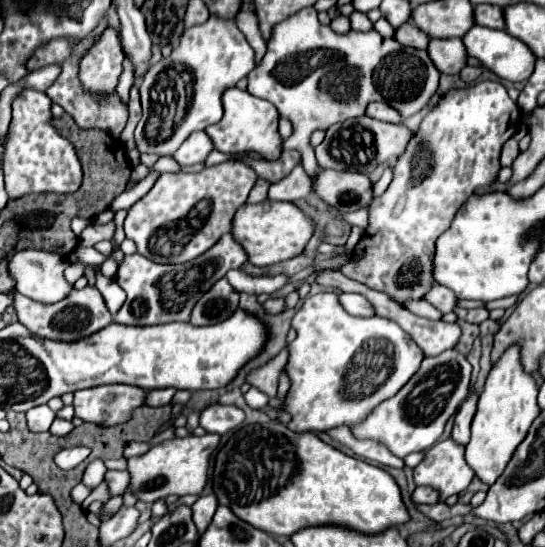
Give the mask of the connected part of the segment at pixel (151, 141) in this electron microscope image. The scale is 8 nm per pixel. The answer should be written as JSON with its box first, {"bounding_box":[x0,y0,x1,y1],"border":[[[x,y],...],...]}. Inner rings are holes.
{"bounding_box":[136,19,256,155],"border":[[[208,19],[184,31],[170,57],[158,61],[140,85],[142,119],[136,127],[140,153],[172,155],[192,131],[206,129],[222,117],[222,91],[234,87],[256,67],[254,49],[234,19]],[[180,109],[186,109],[184,113]]]}

